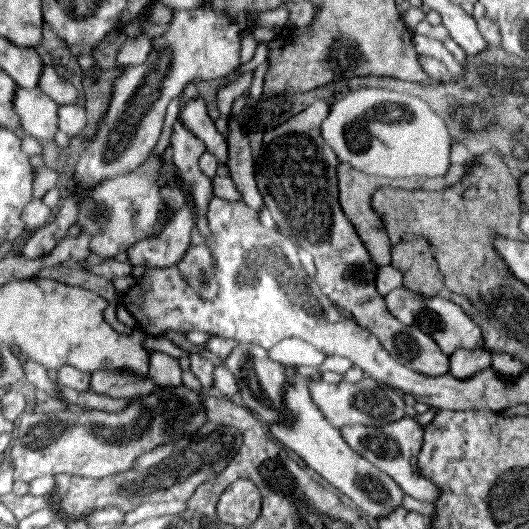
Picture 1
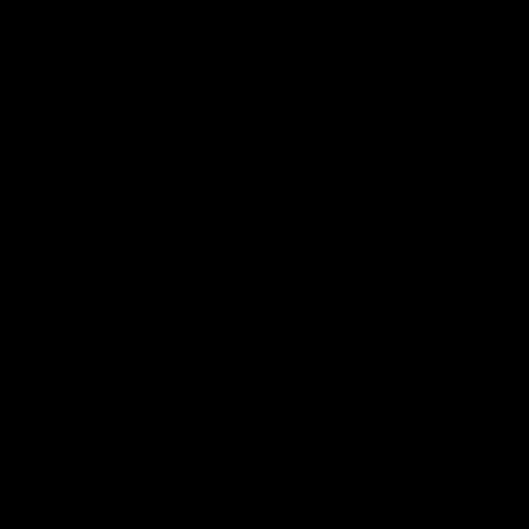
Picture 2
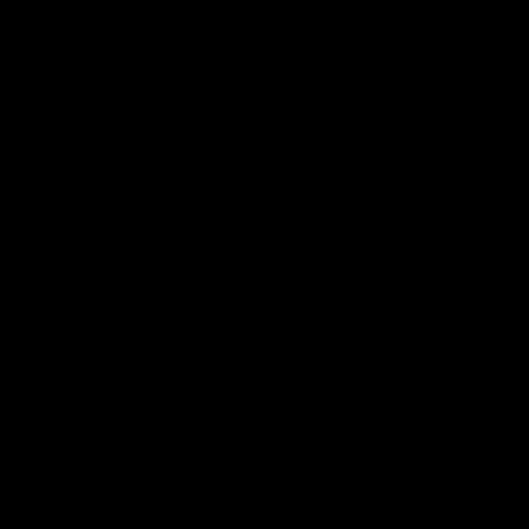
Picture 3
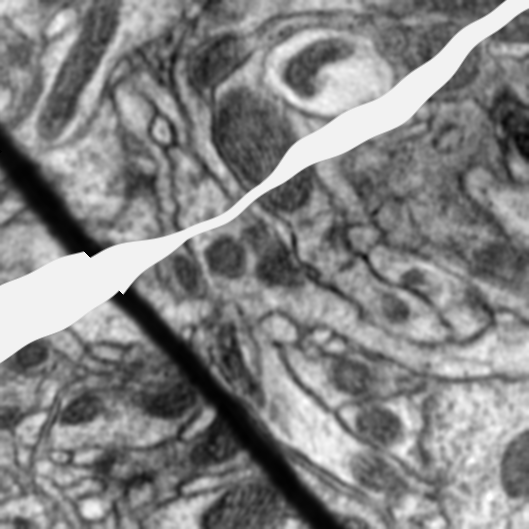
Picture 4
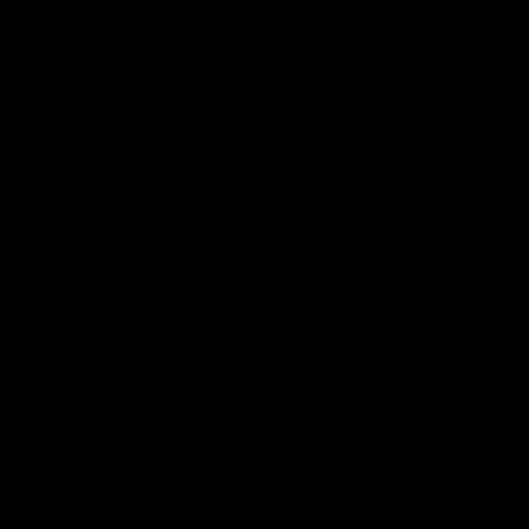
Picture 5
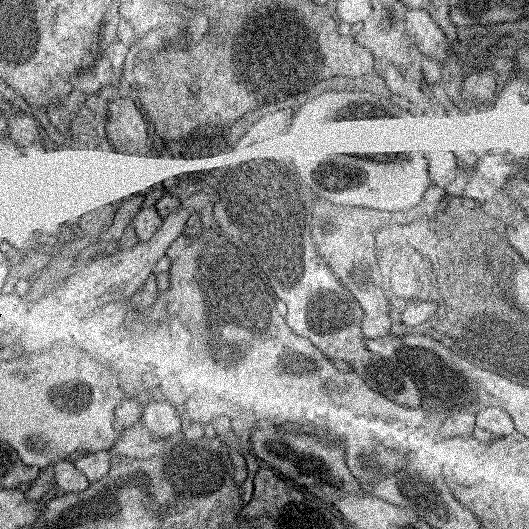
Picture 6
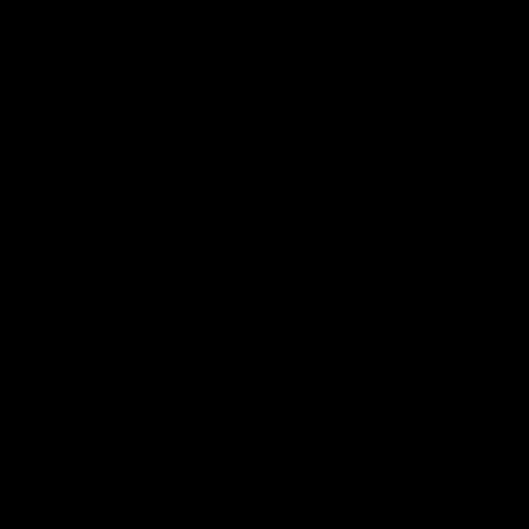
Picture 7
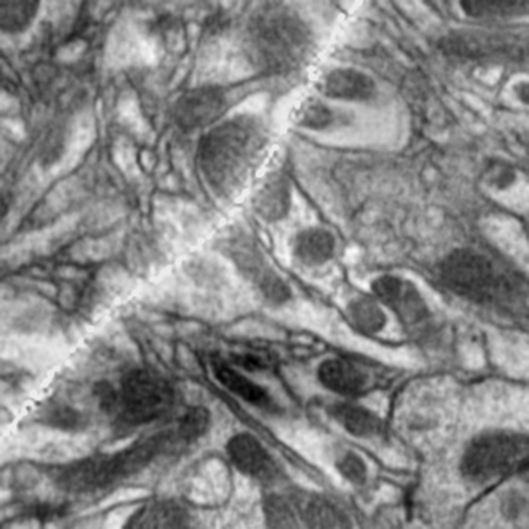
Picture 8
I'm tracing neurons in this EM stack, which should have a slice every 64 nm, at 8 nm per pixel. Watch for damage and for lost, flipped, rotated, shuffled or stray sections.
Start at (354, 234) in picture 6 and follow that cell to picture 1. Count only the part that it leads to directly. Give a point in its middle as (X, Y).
(355, 189)

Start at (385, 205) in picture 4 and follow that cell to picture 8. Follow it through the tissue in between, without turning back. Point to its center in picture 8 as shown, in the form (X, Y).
(368, 230)

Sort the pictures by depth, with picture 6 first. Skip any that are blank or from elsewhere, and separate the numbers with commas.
6, 8, 1, 4

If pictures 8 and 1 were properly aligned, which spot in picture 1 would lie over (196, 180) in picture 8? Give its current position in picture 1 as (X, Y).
(254, 185)

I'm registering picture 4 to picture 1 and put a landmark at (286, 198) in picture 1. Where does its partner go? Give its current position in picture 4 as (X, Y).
(251, 161)

